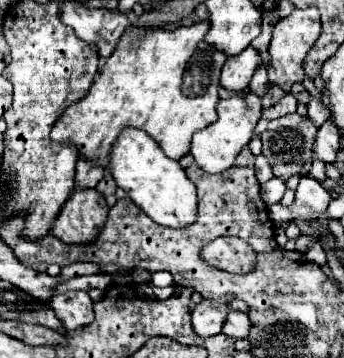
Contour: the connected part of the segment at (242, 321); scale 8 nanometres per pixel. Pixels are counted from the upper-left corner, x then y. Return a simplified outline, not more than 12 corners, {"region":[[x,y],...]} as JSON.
{"region":[[206,299],[228,307],[222,333],[230,337],[246,337],[250,319],[228,305],[228,301]]}

